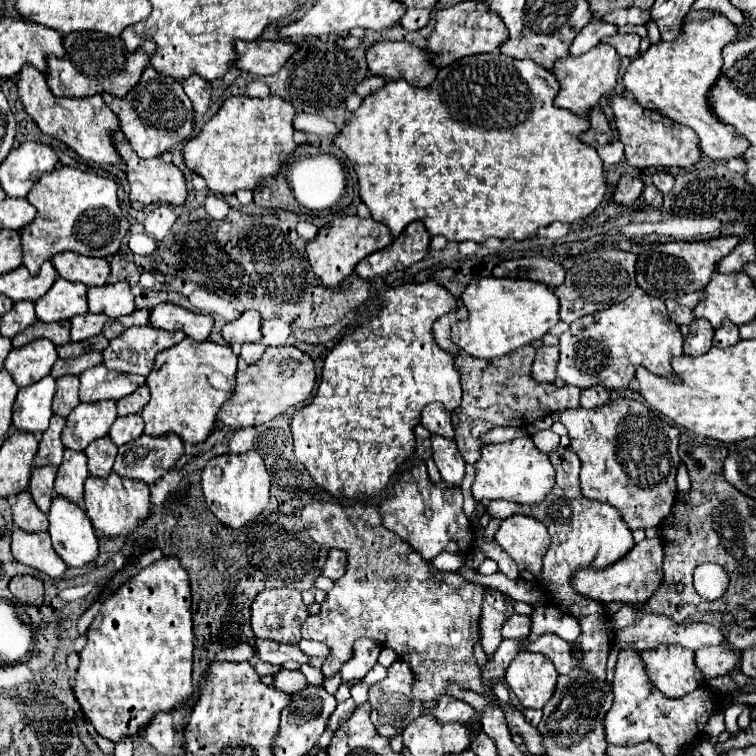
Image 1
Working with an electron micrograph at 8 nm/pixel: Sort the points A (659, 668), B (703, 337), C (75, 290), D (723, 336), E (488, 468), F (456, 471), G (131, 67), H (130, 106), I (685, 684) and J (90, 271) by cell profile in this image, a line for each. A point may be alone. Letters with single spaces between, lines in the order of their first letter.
A I
B
C
D
E
F
G
H
J

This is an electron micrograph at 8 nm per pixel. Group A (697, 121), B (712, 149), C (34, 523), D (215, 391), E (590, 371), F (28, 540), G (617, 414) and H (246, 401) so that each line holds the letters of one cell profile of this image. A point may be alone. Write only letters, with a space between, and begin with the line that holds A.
A B
C
D
E
F
G
H

